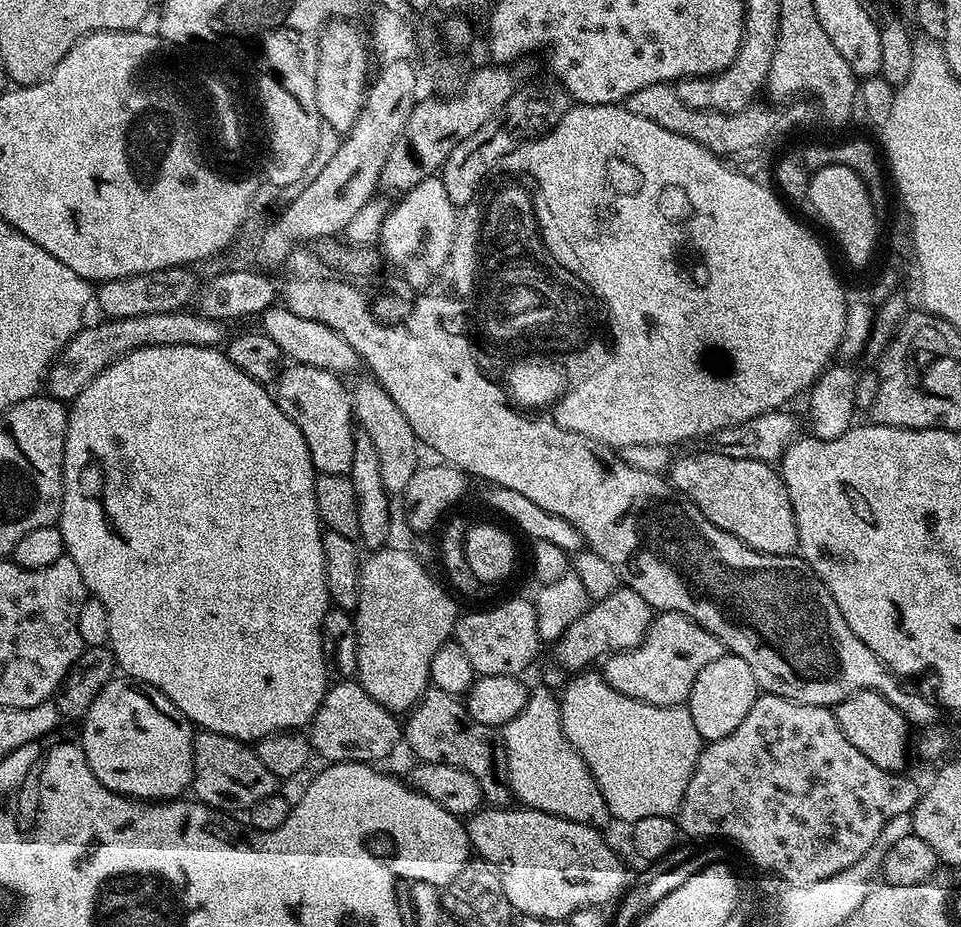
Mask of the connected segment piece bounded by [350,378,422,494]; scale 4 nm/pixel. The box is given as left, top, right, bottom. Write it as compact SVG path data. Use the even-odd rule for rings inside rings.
M374 378L367 379L351 385L352 414L359 431L370 434L370 442L374 442L374 446L378 450L378 474L382 474L382 486L389 494L400 494L403 493L406 486L410 486L410 478L414 478L416 469L421 467L421 449L418 447L418 441L410 422L406 422L406 414L402 414L402 410L398 410L394 398L390 398L390 394L386 394L386 390Z

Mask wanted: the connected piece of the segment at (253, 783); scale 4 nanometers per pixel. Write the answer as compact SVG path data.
M200 730L192 738L192 783L190 792L200 803L225 814L243 813L254 802L277 795L278 778L262 766L255 747L226 734Z

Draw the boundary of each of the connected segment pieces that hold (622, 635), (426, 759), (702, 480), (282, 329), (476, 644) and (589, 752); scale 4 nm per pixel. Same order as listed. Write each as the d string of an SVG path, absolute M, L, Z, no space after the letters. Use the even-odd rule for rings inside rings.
M617 587L616 591L606 598L595 601L588 611L582 614L582 618L575 620L554 641L556 660L562 667L569 668L569 673L576 674L592 666L596 659L599 661L605 654L624 652L638 646L646 630L652 625L653 615L654 610L648 605L646 598L634 594L634 590L629 588Z
M429 687L420 703L407 713L406 719L402 724L402 740L406 748L408 744L409 750L416 755L413 757L417 761L425 764L453 764L459 768L465 768L467 772L474 774L474 778L478 778L478 786L482 786L482 794L489 805L504 806L513 799L508 783L504 745L497 729L471 723L465 705L457 697L446 694L446 690Z
M704 450L673 459L668 480L677 492L695 503L708 521L734 534L760 553L771 556L795 555L799 549L796 515L790 506L789 491L779 471L771 464L754 459Z
M273 306L266 309L258 320L262 331L278 345L278 350L282 350L285 361L293 364L305 364L306 366L318 366L318 370L335 372L341 378L348 378L351 372L361 371L362 361L358 350L342 338L340 332L330 330L317 320L310 318L298 318L288 308L283 306Z
M531 599L504 600L481 612L468 612L456 621L454 642L462 646L470 666L481 676L519 677L536 660L536 651L542 647L536 621L536 606Z
M592 670L573 675L571 679L564 688L564 696L562 692L559 697L562 730L570 746L581 755L594 776L606 800L609 817L617 816L627 822L655 816L675 817L702 751L700 735L698 730L694 730L694 718L690 718L687 707L659 708L657 704L635 700L611 688Z

